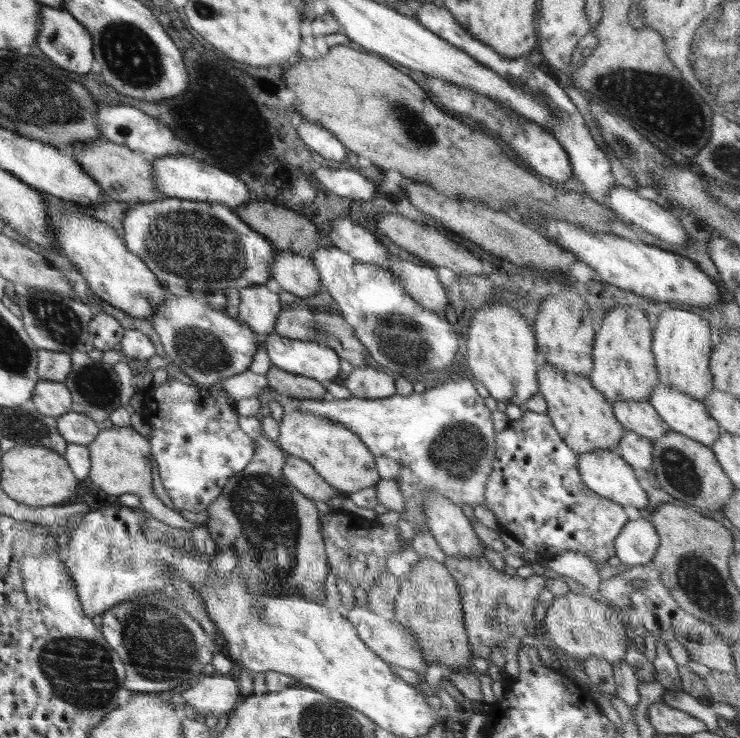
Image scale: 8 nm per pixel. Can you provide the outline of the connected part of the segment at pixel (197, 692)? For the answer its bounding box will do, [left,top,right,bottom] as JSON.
[180,674,242,715]

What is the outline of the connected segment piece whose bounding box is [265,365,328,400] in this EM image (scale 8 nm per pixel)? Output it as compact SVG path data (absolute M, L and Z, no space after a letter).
M272 365L266 373L268 387L288 397L320 400L328 398L326 383L283 371Z

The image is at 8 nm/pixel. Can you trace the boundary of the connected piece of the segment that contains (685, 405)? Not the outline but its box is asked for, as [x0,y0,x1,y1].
[649,379,722,448]

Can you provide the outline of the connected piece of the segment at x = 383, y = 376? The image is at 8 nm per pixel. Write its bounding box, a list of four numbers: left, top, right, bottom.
[340,366,395,398]

